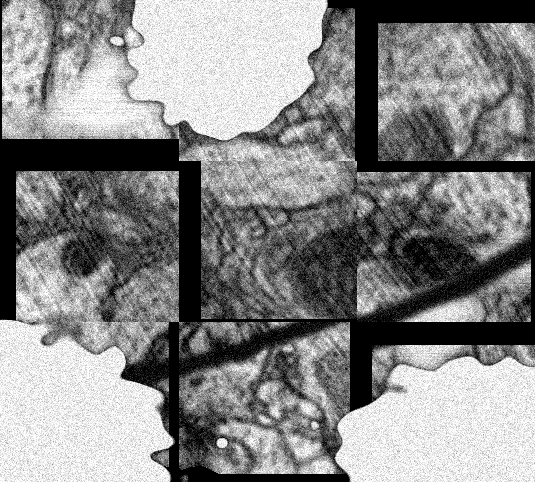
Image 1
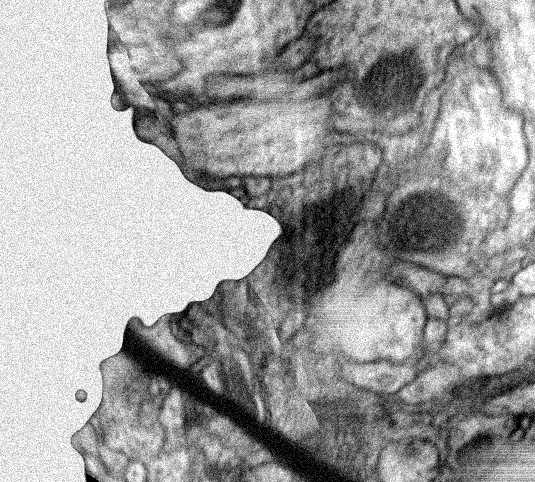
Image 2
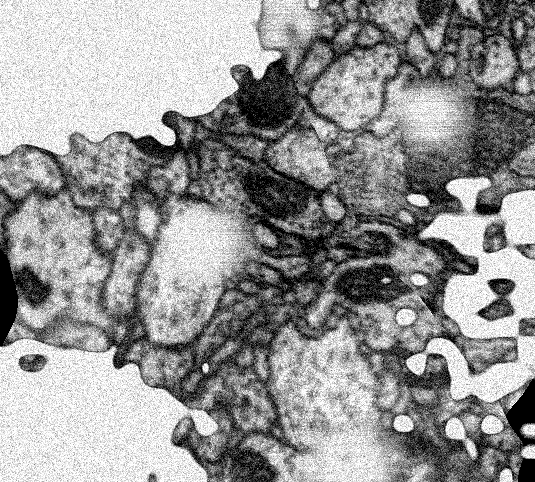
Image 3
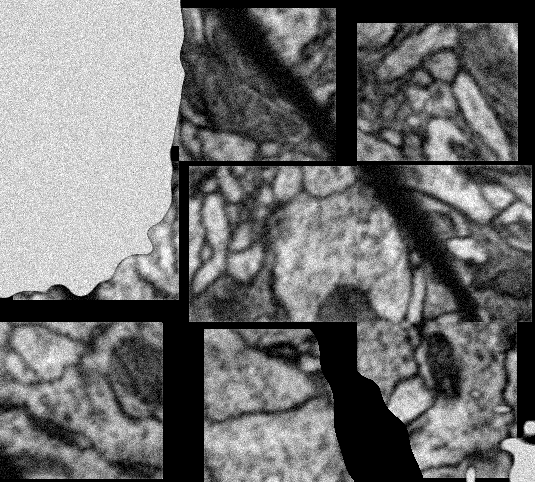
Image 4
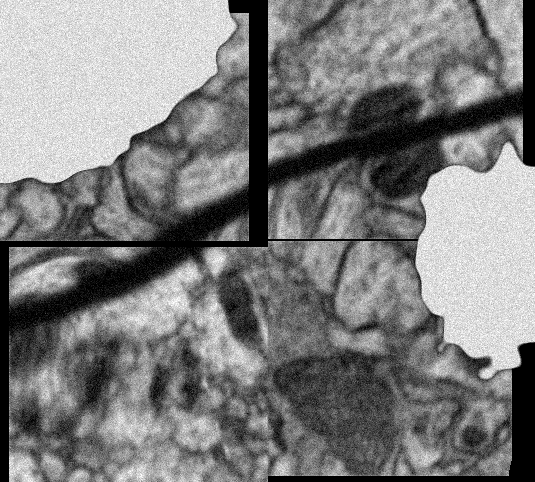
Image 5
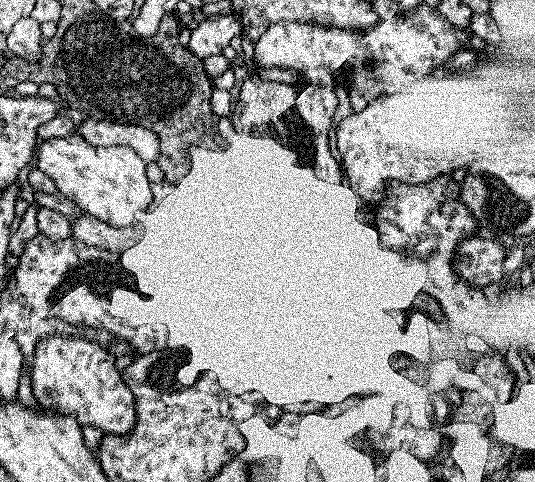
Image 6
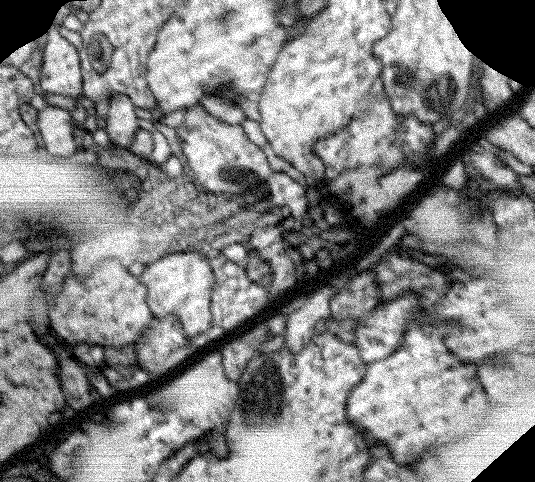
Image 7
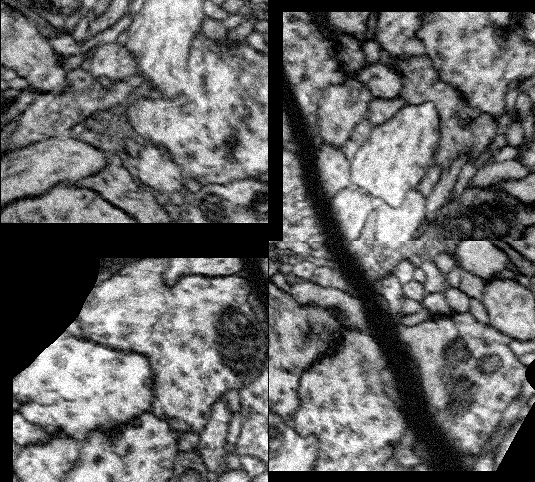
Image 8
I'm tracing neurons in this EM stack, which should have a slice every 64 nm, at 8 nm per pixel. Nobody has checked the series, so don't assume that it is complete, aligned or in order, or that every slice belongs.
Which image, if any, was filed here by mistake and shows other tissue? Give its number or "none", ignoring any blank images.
4

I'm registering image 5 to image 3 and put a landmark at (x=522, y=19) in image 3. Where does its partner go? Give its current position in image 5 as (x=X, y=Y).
(x=461, y=471)

